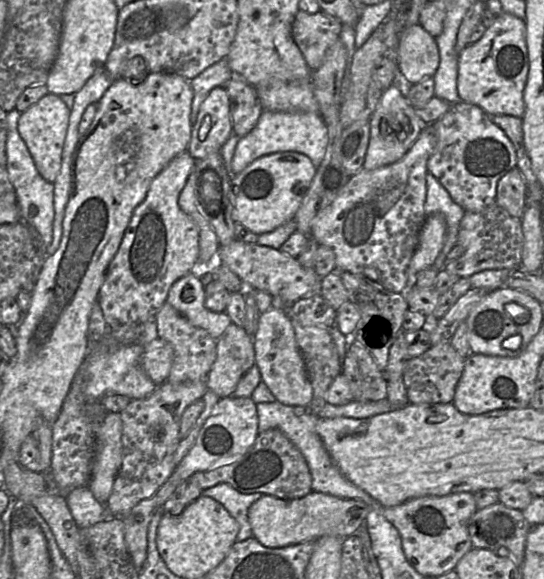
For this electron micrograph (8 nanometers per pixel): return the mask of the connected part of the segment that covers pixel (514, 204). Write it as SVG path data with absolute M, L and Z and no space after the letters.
M514 167L499 179L495 203L507 211L510 216L522 218L526 197L526 182L517 167Z

